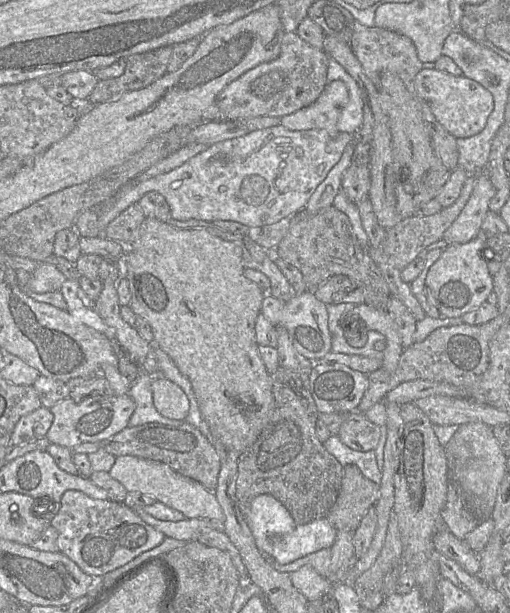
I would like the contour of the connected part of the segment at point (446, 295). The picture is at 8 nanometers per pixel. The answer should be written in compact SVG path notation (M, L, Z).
M481 234L467 243L450 244L431 266L425 280L430 303L442 317L458 318L485 302L493 291L493 276L482 257L485 238Z

